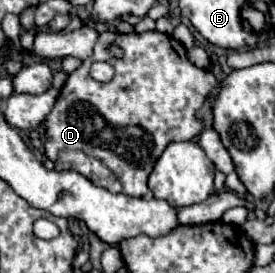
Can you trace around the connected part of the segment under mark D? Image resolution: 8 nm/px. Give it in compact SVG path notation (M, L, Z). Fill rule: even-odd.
M156 30L142 32L142 34L102 32L98 38L98 46L94 46L94 54L86 58L82 66L68 76L52 112L46 118L46 144L44 144L46 156L54 162L54 169L57 171L74 170L86 176L88 180L92 180L96 186L102 186L110 192L126 192L128 196L142 197L148 192L148 176L156 160L164 152L164 148L170 142L192 140L196 134L204 130L204 122L202 118L198 118L198 110L214 86L216 86L214 74L210 70L196 68L188 60L184 46L178 40L170 38L168 34L162 34ZM112 42L118 42L118 46L122 48L124 54L120 58L110 54ZM96 60L104 60L116 66L116 76L112 82L102 84L90 78L88 70L90 70L90 64Z

